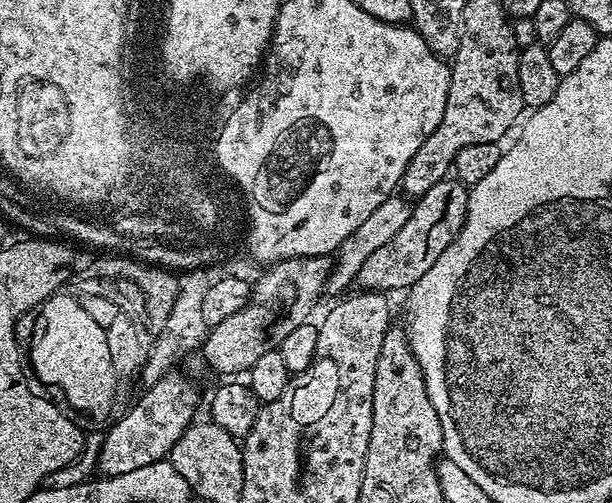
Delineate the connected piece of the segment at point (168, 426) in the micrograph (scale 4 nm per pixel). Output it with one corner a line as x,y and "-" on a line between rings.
167,373
142,391
141,399
106,432
105,443
100,443
98,475
123,476
123,472
135,472
135,468
166,461
171,448
175,448
175,440
179,440
198,417
197,405
201,398
196,384
185,374

